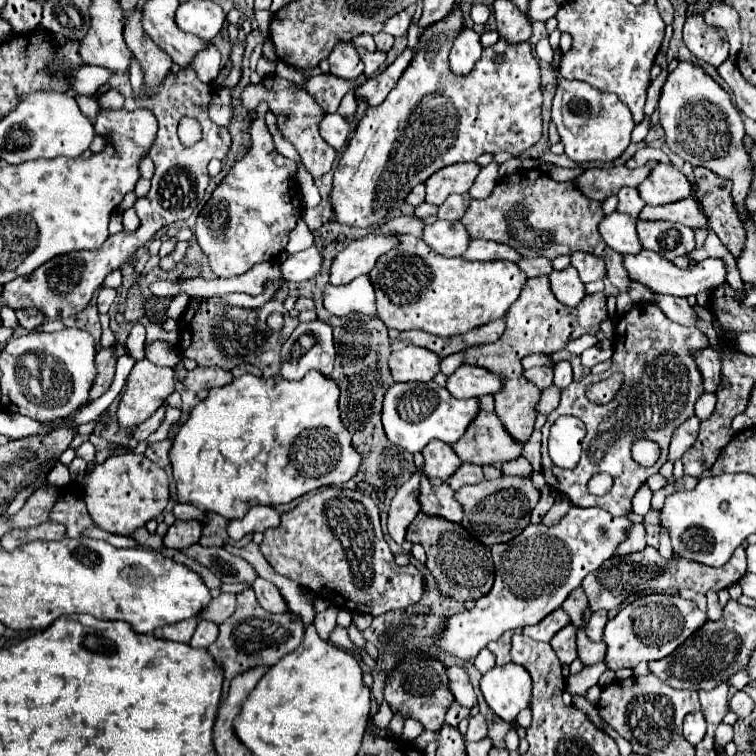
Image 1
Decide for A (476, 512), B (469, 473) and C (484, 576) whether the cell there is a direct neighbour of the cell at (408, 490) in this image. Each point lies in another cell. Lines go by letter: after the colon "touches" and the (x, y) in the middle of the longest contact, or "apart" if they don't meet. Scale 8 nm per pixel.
A: apart
B: apart
C: touches (410, 524)

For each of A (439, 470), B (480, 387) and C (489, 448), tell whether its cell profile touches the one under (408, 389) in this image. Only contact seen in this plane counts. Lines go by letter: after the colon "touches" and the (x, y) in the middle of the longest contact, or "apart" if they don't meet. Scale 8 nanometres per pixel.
A: touches (436, 439)
B: touches (458, 398)
C: touches (466, 428)

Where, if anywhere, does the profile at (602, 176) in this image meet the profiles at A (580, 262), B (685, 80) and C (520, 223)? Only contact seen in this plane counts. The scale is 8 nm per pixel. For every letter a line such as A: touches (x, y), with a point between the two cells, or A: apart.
A: apart
B: apart
C: touches (582, 193)

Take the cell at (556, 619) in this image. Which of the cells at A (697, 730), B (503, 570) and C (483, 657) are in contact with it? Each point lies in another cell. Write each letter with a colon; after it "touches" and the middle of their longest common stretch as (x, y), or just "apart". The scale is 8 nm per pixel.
A: apart
B: touches (541, 619)
C: apart

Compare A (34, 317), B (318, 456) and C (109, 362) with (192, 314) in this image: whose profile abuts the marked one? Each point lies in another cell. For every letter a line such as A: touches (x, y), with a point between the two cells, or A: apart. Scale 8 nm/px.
A: apart
B: touches (269, 377)
C: apart

